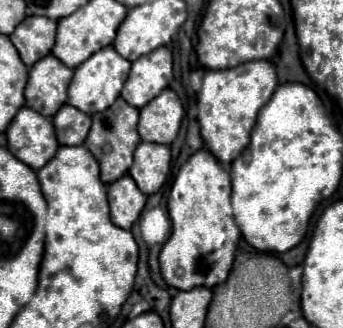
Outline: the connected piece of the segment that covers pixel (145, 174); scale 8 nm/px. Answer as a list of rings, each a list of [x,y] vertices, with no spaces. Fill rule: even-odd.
[[[140,142],[134,152],[134,164],[130,168],[130,176],[134,178],[138,188],[146,196],[158,192],[168,172],[170,172],[170,148],[152,142]]]

